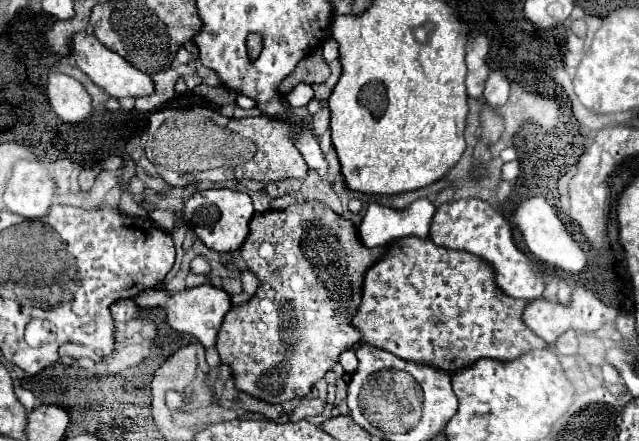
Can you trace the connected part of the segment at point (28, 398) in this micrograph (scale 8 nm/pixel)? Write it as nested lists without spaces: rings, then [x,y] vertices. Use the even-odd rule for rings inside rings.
[[[22,386],[16,388],[16,396],[18,396],[18,400],[24,404],[26,410],[32,410],[32,408],[34,408],[34,402],[36,402],[35,408],[42,404],[37,397],[34,398],[34,394],[32,394],[30,390],[26,390],[26,388],[22,388]]]

